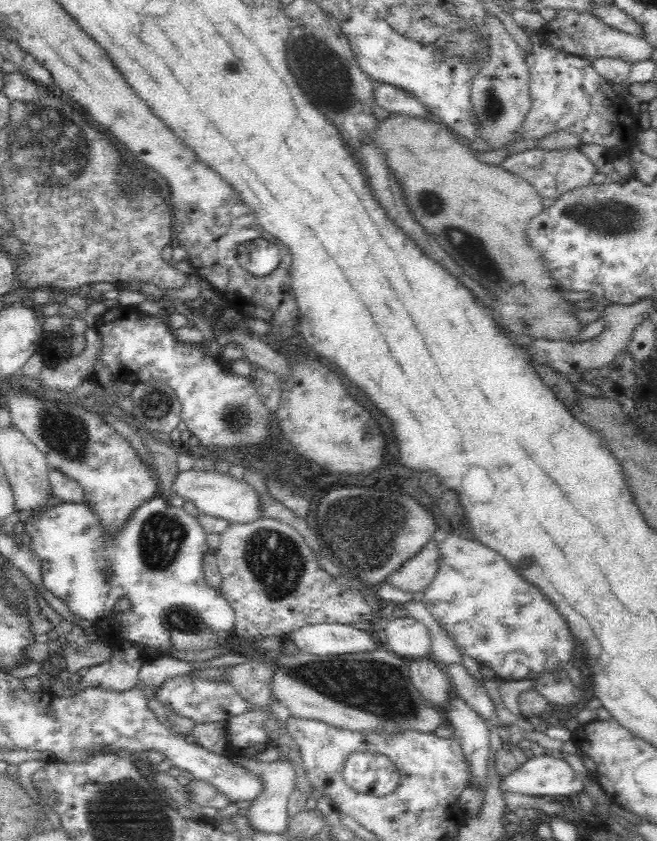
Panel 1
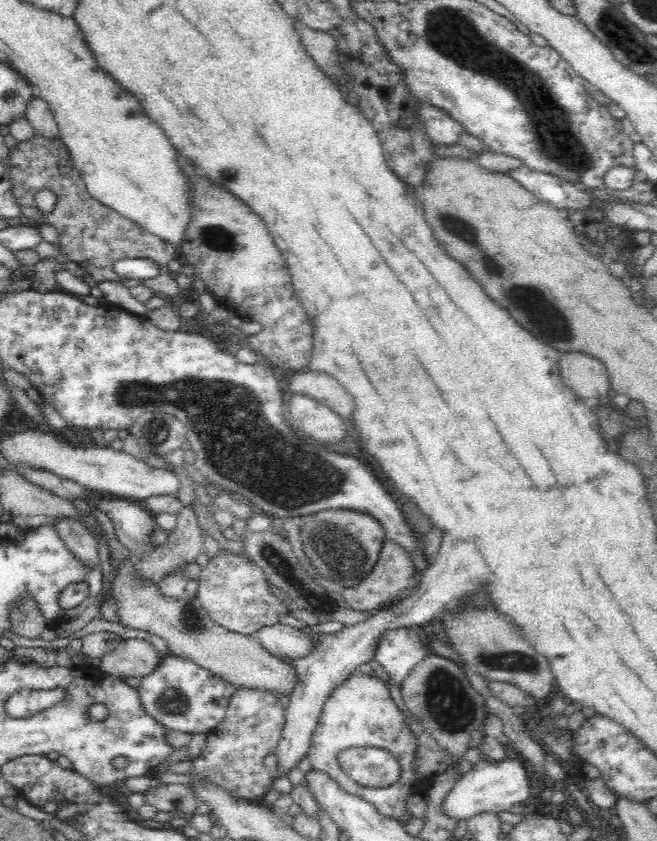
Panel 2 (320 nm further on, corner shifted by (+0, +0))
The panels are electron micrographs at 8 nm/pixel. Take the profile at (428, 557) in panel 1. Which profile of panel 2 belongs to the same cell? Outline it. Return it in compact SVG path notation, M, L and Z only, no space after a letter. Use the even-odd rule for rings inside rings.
M384 538L378 560L369 576L352 588L342 588L340 595L344 597L344 601L350 609L373 612L379 610L382 605L389 604L392 600L397 599L398 594L404 588L408 588L409 581L416 573L418 572L416 572L409 552L393 540Z

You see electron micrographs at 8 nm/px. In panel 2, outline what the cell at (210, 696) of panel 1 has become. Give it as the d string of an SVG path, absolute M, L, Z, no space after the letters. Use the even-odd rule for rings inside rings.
M166 653L161 655L158 666L142 677L137 689L138 699L146 714L170 730L193 735L202 732L208 734L223 721L226 706L235 688L224 678L201 668L198 664Z

